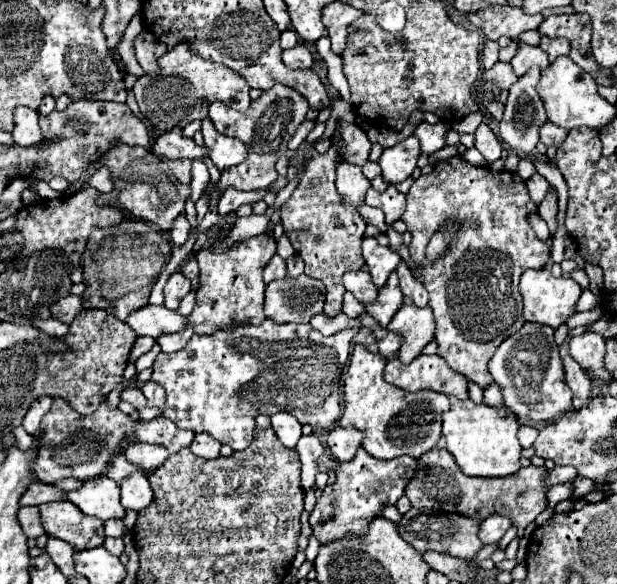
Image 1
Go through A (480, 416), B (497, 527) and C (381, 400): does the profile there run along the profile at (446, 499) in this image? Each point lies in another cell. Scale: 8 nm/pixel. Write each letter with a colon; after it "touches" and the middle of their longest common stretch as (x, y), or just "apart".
A: touches (477, 476)
B: touches (501, 515)
C: touches (426, 451)

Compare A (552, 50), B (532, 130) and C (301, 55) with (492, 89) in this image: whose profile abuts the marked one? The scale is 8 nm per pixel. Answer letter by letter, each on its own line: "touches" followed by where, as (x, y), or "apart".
A: apart
B: touches (507, 98)
C: apart

